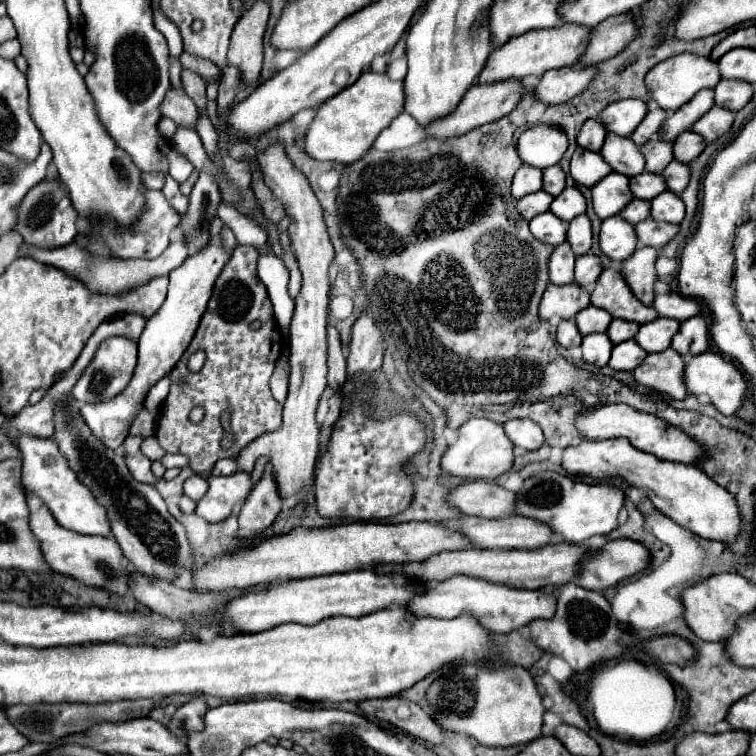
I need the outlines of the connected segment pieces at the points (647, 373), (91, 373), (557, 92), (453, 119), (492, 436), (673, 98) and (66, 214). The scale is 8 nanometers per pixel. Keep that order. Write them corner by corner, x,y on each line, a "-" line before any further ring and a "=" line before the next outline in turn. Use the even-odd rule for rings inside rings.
667,348
659,354
649,354
637,368
635,368
635,380
655,392
669,394
675,400
687,398
685,388
685,360
679,352
673,352
673,348
=
121,336
105,340
93,358
93,364
89,364
89,368
83,372
77,386
73,388
73,398
79,402
87,402
87,404
99,404
99,402
107,402
119,396
127,388
133,376
135,364
137,364
137,344
135,342
125,340
=
581,62
575,66
549,70
541,78
533,94
547,106
563,104
565,100
571,100
573,96
581,94
595,76
597,76
597,66
593,64
585,66
=
503,80
503,82
489,82
489,84
473,84
461,104
457,106
455,112
451,112
449,116
441,118
441,120
435,120
433,124
429,124
425,130
433,136
433,138
449,138
449,136
461,136
477,126
483,126
483,124
489,124
489,122
495,122
503,116
507,116
523,98
523,92
525,92
525,84
521,80
=
471,418
459,428
459,438
453,446
447,448
441,460
441,468
447,470
453,476
461,476
467,480
495,480
497,476
505,474
513,466
513,444
505,436
505,430
501,424
485,418
=
677,54
677,56
671,56
671,58
659,62
653,70
649,70
645,76
645,86
649,88
653,100
663,110
673,112
673,110
681,108
683,104
687,104
699,90
715,88
719,80
721,80
719,62
715,62
707,56
697,56
697,54
=
43,180
37,186
27,192
27,196
17,206
17,224
15,232
21,234
21,238
27,244
35,244
41,248
57,248
67,246
77,236
77,212
71,206
71,198
67,190
59,184
59,180

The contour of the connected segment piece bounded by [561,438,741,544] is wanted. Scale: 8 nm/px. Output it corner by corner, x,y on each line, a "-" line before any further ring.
621,438
599,442
583,440
577,446
569,446
563,452
561,466
569,474
585,474
599,480
617,476
627,480
631,486
645,490
657,510
661,510
673,522
701,538
717,540
723,544
735,544
741,536
741,512
737,500
725,488
709,480
709,476
705,476
705,472
699,466
663,462
659,458
653,458
651,454
639,452
627,440

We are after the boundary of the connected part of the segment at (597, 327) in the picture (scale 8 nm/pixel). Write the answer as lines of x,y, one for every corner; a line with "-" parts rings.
589,306
589,308
581,310
581,312
575,316
577,328
581,330
583,336
593,334
593,332
607,332
611,320
613,320
613,318
609,316
609,312
601,310
601,308
597,308
597,306

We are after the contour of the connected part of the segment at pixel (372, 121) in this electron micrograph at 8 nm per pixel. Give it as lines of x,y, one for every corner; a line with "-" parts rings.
363,72
355,84
323,102
313,118
307,136
305,152
315,160
335,160
341,164
353,164
373,146
381,130
385,130
395,116
403,112
405,86
403,80
391,80
387,74

